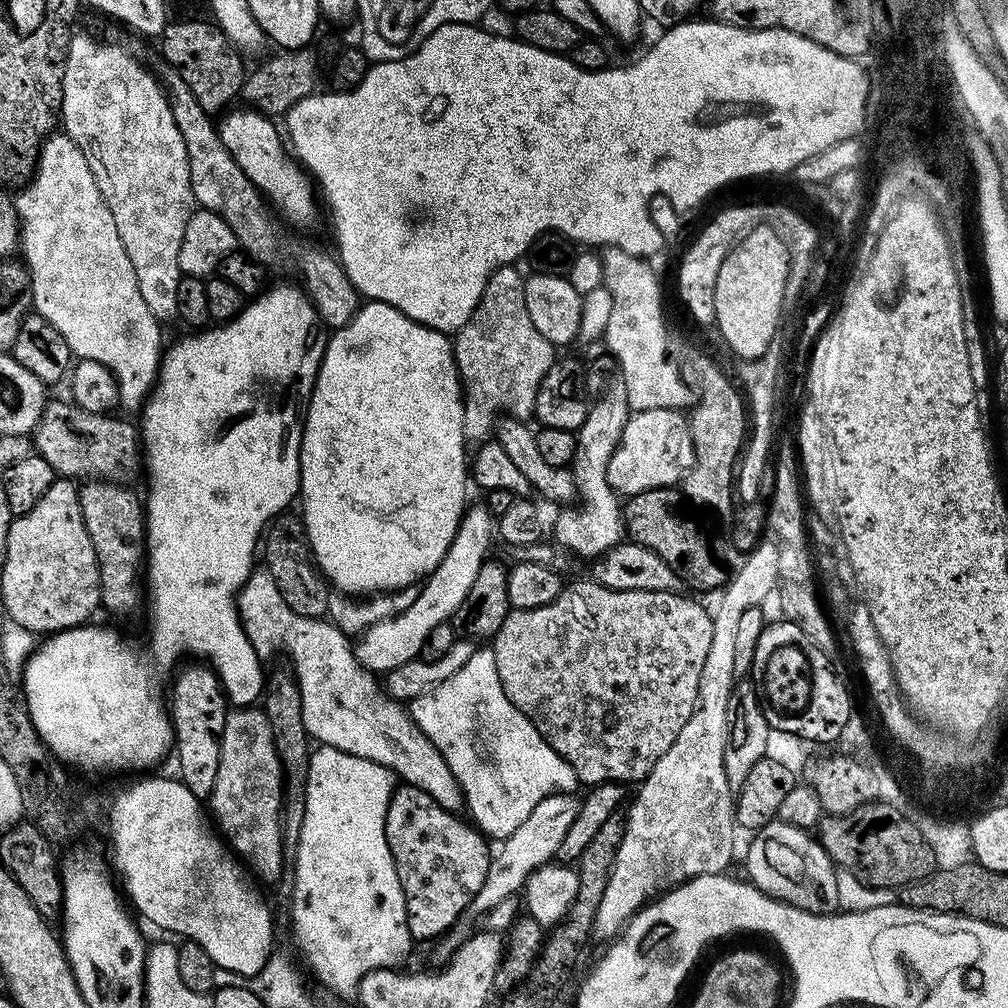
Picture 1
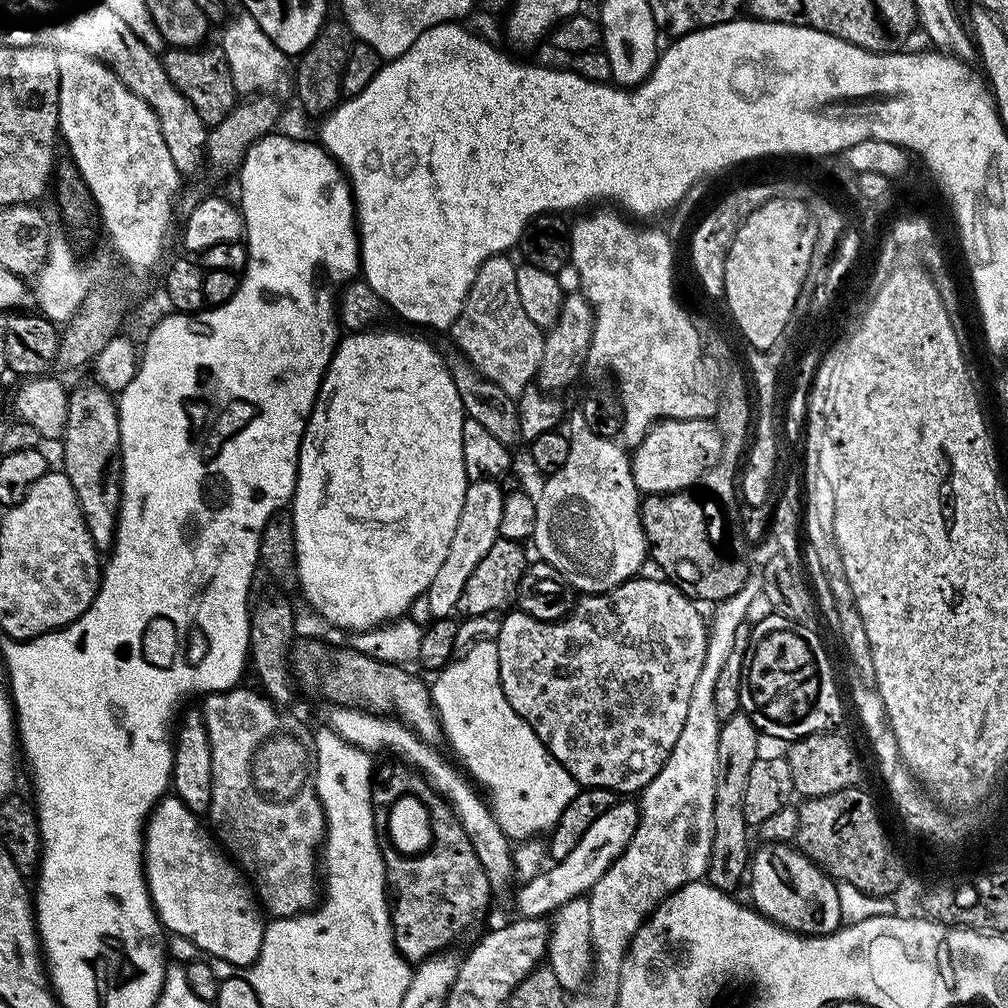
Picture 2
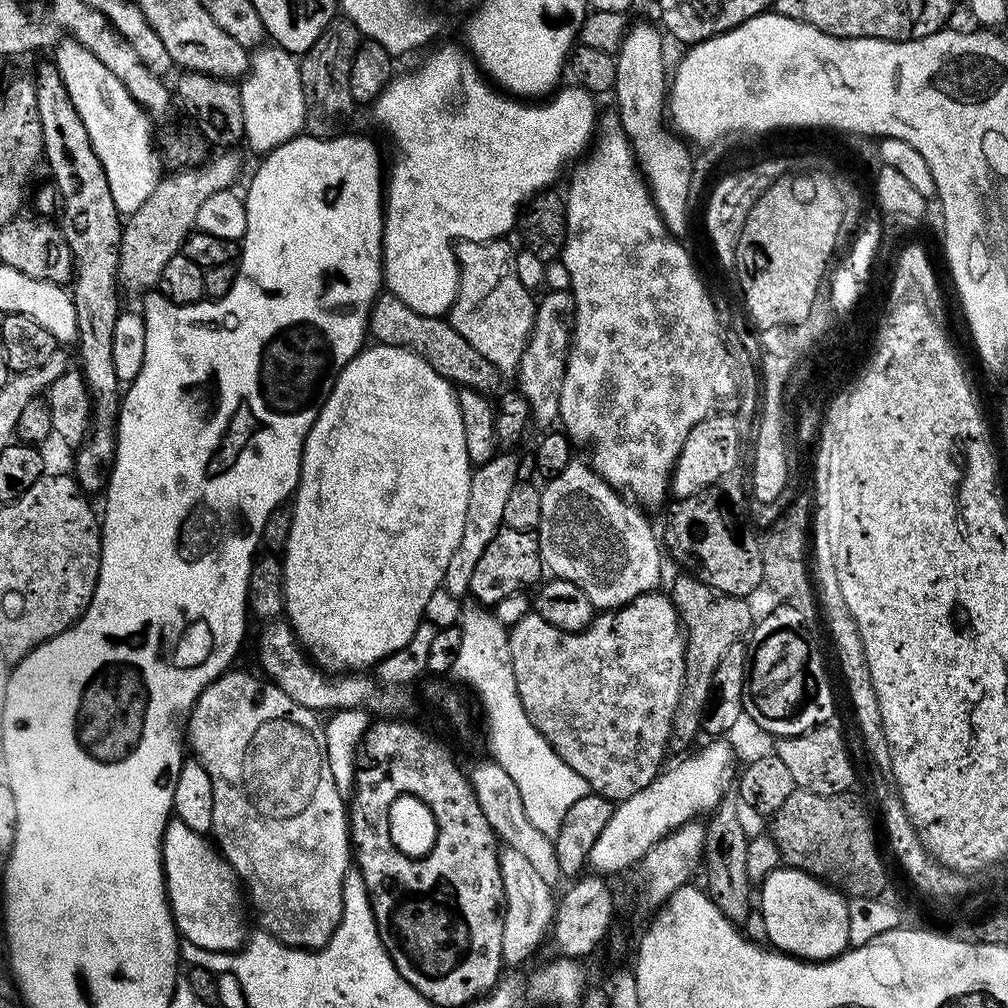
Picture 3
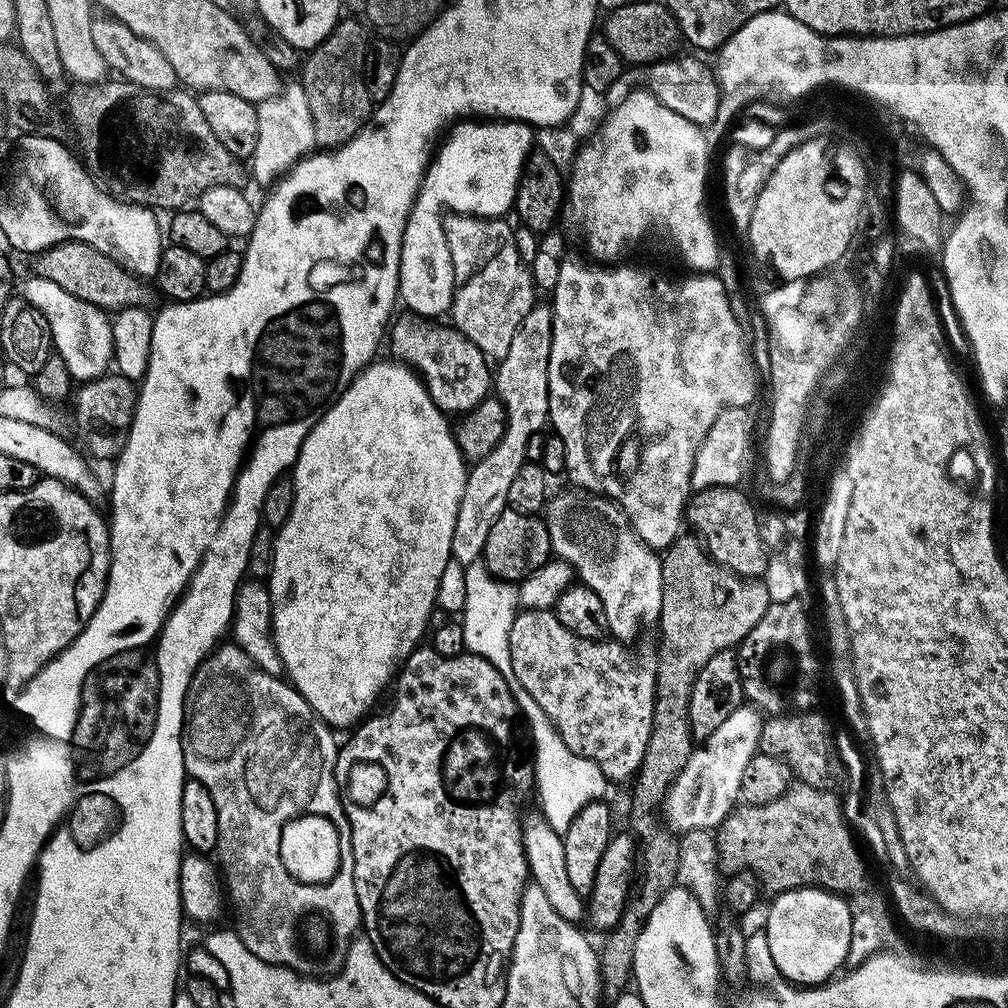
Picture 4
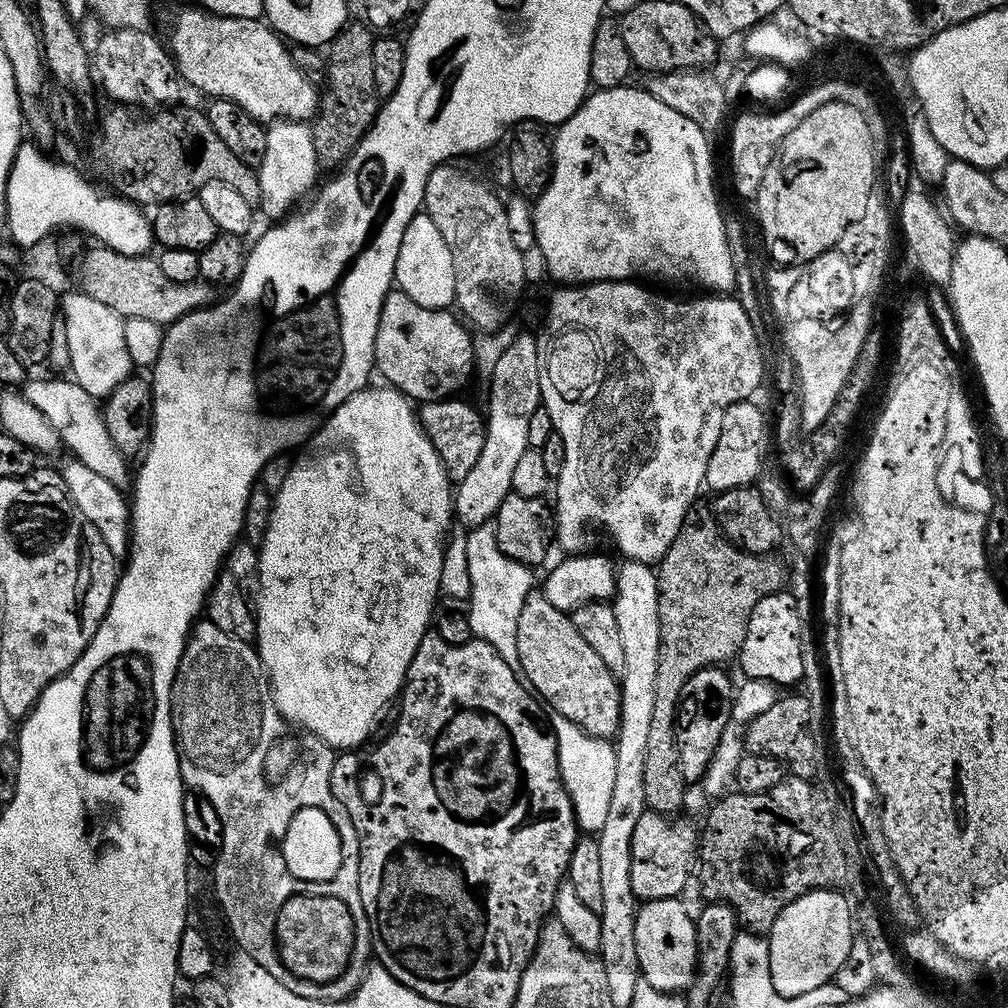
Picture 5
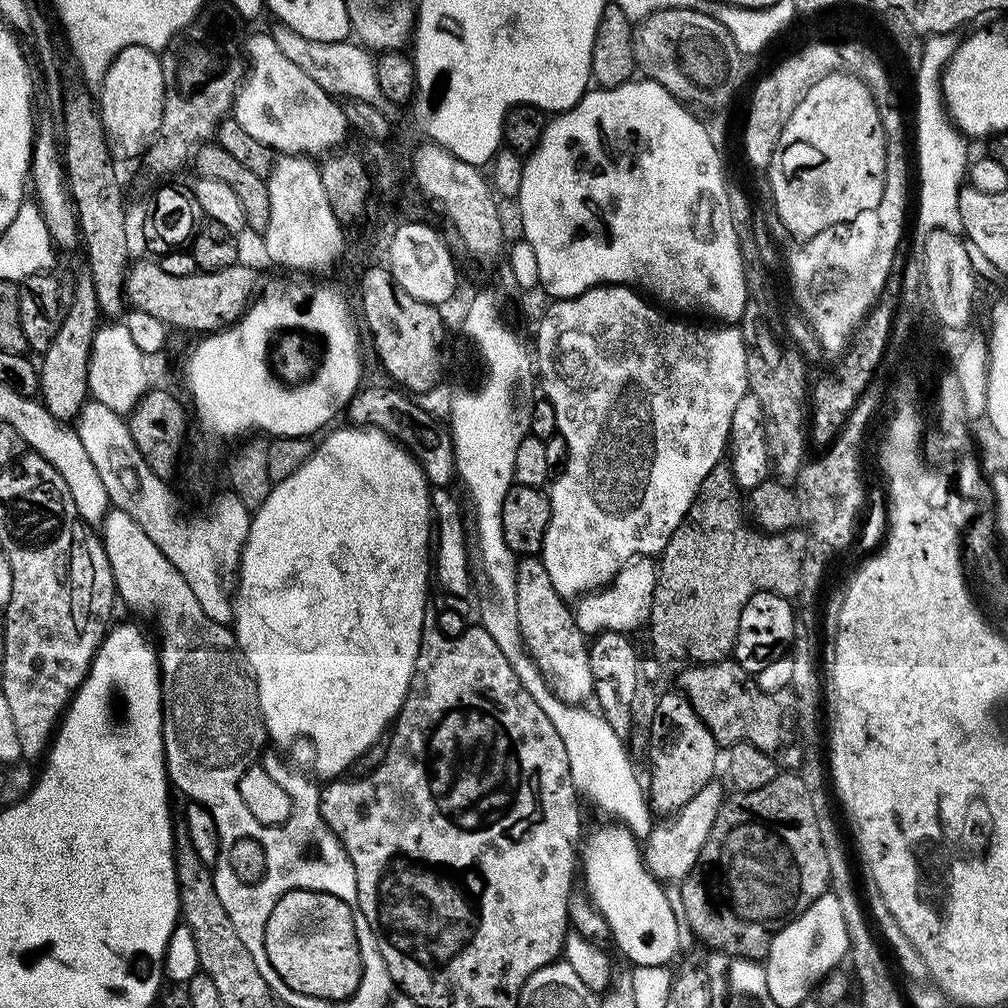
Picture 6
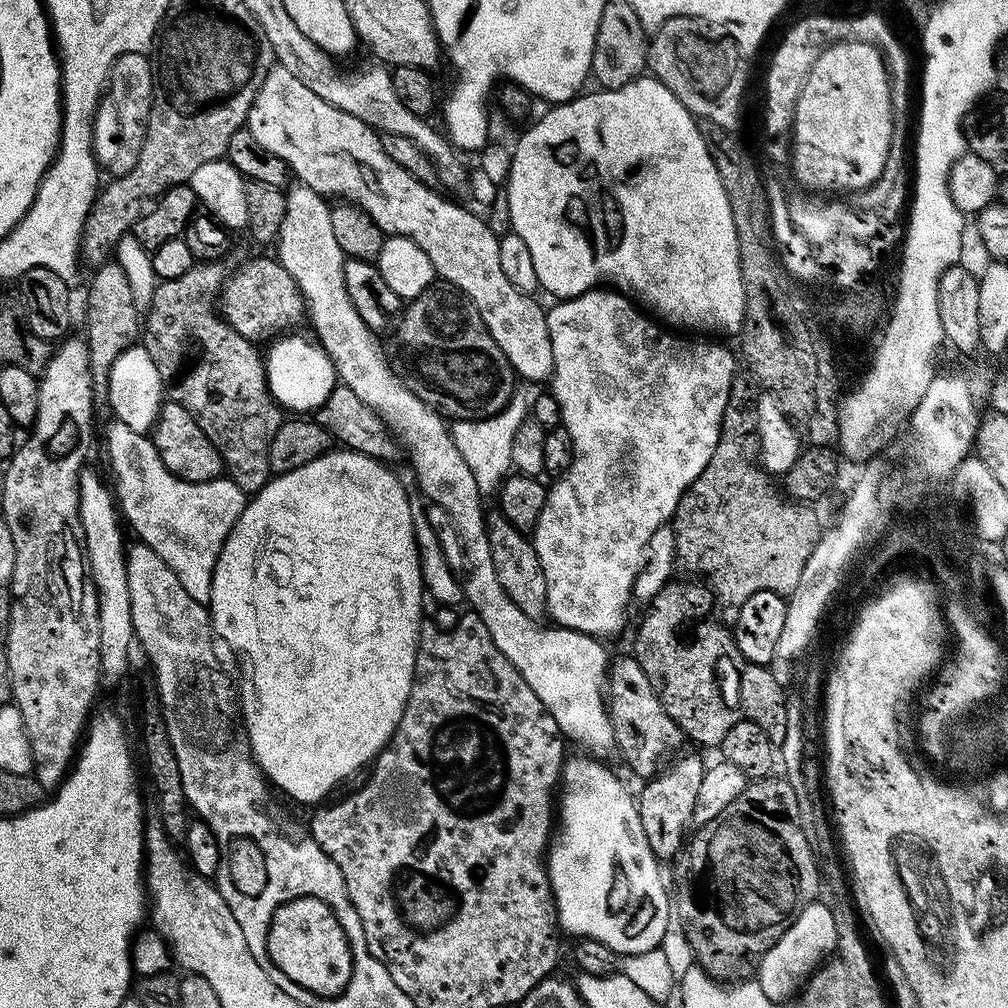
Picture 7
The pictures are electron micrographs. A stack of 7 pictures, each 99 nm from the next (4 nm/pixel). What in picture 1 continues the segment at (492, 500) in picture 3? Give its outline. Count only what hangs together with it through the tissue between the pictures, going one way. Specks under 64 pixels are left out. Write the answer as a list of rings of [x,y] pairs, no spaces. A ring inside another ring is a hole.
[[[479,502],[473,508],[471,505],[461,517],[452,545],[446,550],[442,562],[423,581],[424,589],[409,602],[408,609],[387,620],[377,619],[358,636],[354,651],[361,666],[373,674],[387,674],[417,659],[426,638],[430,638],[430,630],[449,623],[458,606],[466,602],[466,594],[470,594],[470,586],[474,586],[478,570],[482,570],[485,560],[489,559],[488,547],[492,544],[492,536],[494,540],[494,515],[487,504]]]

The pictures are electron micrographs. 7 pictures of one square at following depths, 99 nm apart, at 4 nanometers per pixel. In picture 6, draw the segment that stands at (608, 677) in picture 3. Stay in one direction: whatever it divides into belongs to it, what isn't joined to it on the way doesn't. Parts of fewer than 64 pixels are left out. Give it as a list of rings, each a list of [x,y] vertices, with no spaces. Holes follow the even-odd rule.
[[[536,556],[517,559],[514,598],[519,639],[536,659],[537,666],[549,676],[548,684],[556,695],[555,699],[568,706],[580,706],[591,701],[594,696],[594,681],[585,633],[576,625],[572,608],[564,605],[567,604],[565,597],[554,590],[554,582],[550,582],[546,566]]]

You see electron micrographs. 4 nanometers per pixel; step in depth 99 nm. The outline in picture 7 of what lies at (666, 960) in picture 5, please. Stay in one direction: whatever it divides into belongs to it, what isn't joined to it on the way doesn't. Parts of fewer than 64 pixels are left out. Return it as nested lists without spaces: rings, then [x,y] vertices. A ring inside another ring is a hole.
[[[592,760],[564,761],[562,787],[558,792],[558,823],[546,853],[546,867],[556,906],[555,919],[572,938],[597,940],[621,957],[661,947],[670,897],[660,877],[661,865],[643,833],[633,793],[628,793],[618,777]]]

